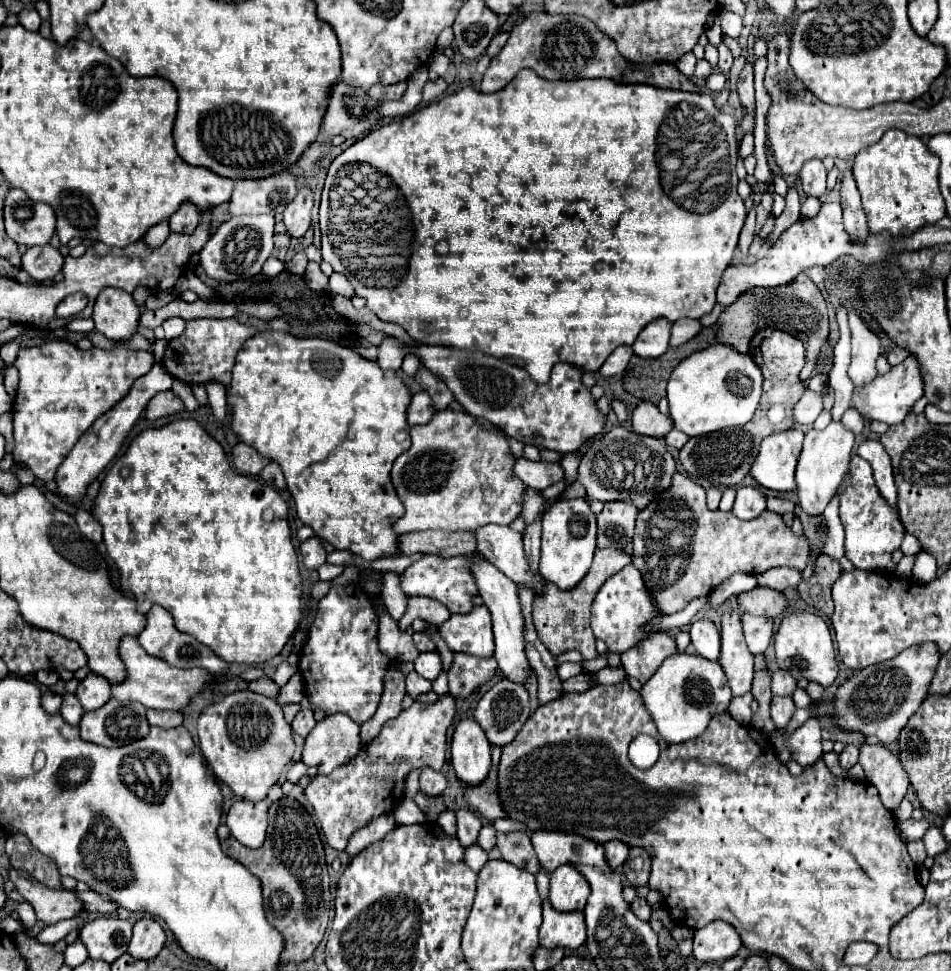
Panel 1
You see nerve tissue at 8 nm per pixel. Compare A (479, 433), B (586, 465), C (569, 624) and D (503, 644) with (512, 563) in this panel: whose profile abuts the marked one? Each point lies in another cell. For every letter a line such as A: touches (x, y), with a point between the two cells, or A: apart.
A: touches (492, 523)
B: apart
C: touches (543, 590)
D: touches (498, 569)

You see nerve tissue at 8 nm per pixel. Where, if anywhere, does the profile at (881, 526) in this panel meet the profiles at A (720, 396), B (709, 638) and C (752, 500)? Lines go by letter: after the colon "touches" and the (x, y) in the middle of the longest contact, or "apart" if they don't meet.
A: apart
B: apart
C: apart

